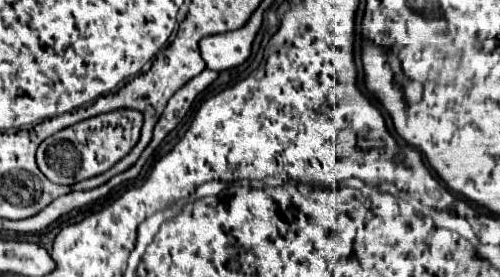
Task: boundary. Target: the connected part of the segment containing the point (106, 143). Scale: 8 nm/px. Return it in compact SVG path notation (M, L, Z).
M121 108L93 118L81 120L73 126L59 130L57 134L45 138L37 148L37 164L41 172L55 184L75 184L79 180L103 174L119 158L123 158L139 140L143 126L143 114L133 108Z

